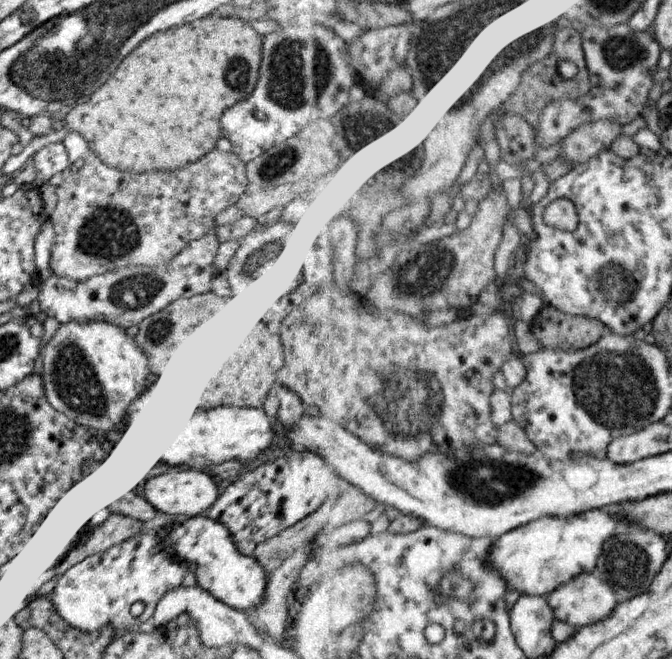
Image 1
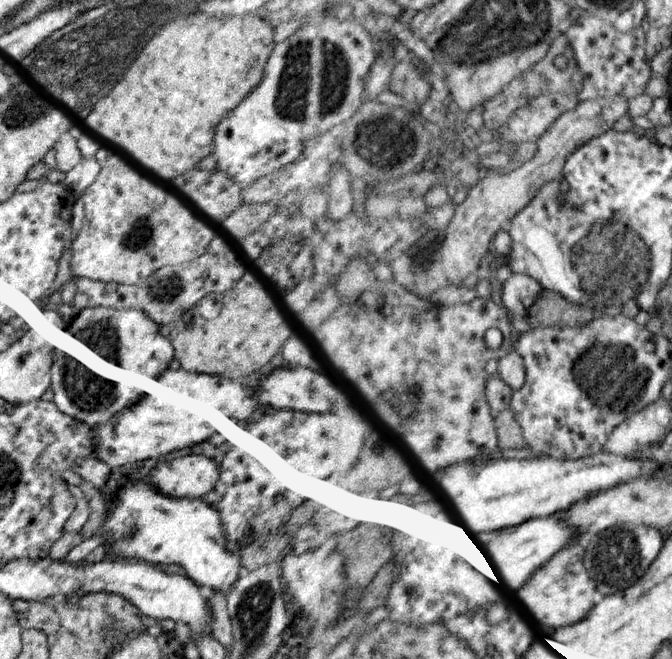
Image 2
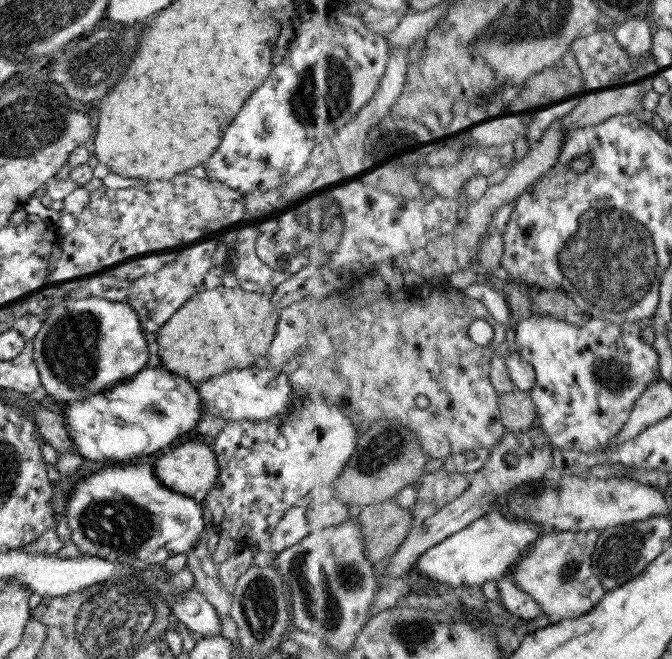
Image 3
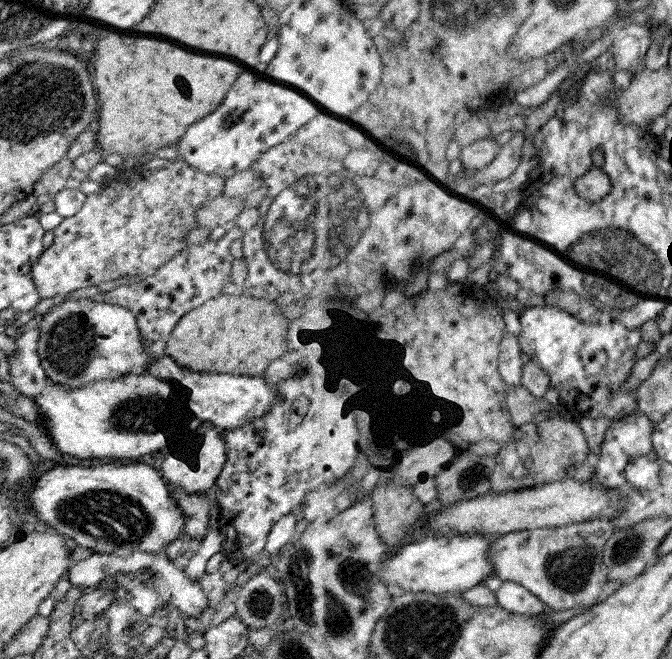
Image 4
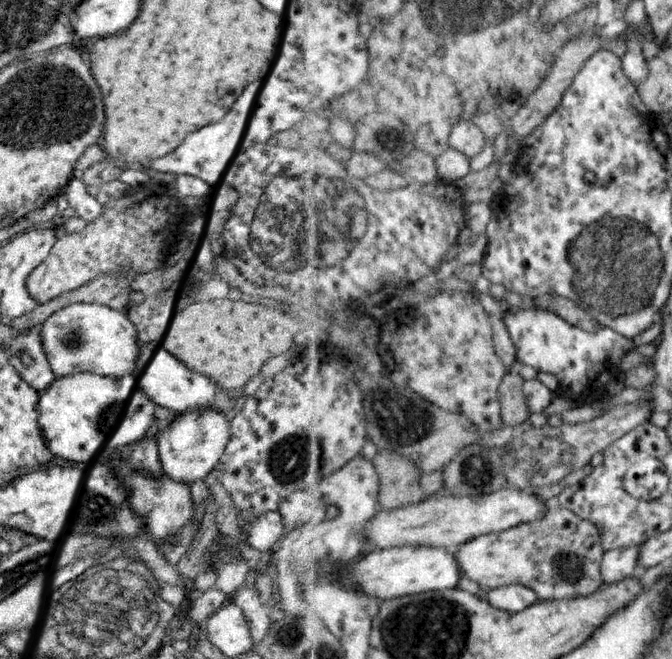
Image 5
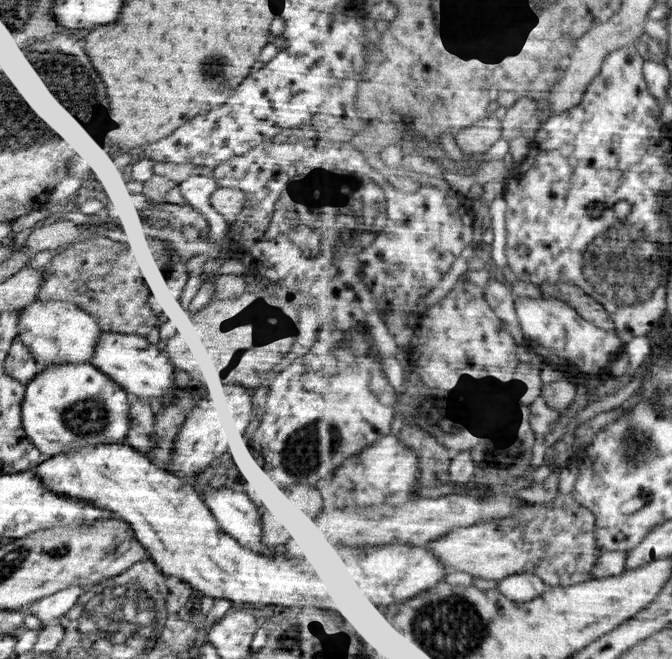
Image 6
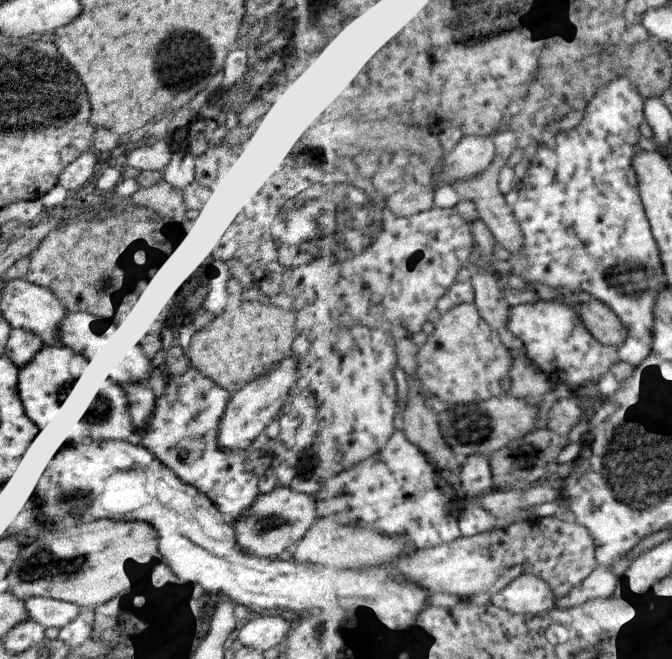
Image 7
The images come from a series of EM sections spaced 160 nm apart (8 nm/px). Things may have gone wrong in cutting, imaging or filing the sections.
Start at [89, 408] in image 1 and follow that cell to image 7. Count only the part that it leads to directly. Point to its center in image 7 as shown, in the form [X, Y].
[26, 306]

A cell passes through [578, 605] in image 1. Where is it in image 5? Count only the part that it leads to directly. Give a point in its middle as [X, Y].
[561, 557]

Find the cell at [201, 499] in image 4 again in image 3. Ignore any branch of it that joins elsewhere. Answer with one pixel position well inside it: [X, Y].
[207, 582]

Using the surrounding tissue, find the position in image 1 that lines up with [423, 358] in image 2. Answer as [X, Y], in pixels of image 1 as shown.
[437, 358]

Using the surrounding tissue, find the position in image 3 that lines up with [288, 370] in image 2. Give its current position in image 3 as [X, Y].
[266, 381]

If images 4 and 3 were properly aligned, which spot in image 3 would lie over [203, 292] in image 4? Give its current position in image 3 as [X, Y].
[197, 285]

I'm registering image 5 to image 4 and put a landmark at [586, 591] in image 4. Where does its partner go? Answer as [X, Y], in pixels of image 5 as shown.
[581, 596]

